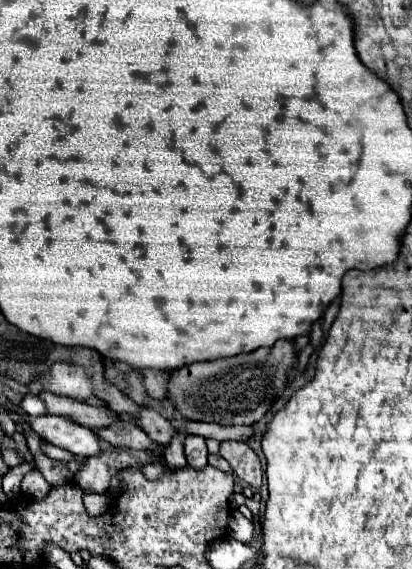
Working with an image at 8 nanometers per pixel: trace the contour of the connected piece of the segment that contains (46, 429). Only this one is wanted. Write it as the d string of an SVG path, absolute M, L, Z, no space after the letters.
M19 409L19 415L29 419L31 427L41 435L43 441L57 445L61 449L67 449L73 455L87 458L99 455L99 451L101 451L97 435L91 429L71 423L65 417L55 417L55 415L29 417L23 413L23 409Z

